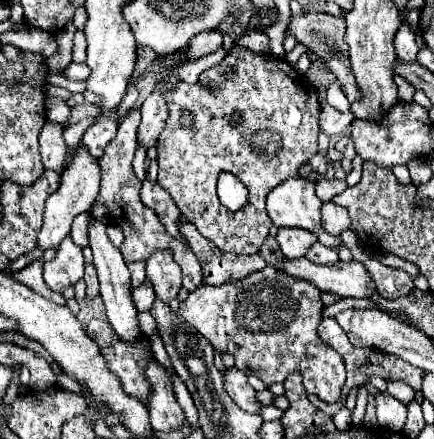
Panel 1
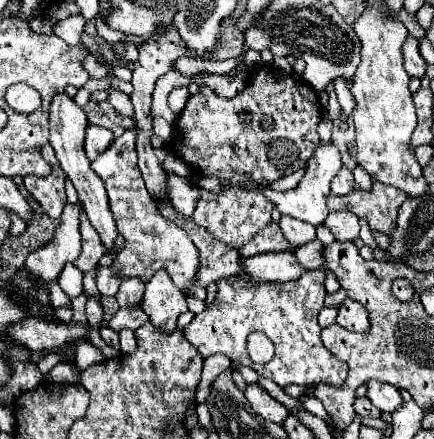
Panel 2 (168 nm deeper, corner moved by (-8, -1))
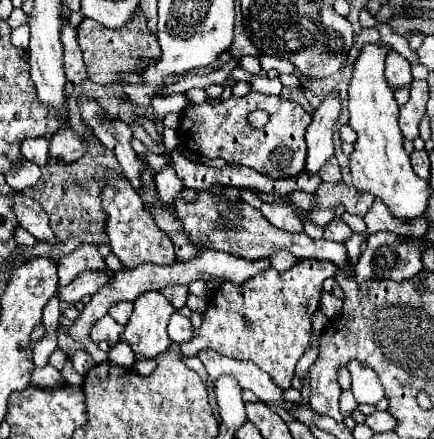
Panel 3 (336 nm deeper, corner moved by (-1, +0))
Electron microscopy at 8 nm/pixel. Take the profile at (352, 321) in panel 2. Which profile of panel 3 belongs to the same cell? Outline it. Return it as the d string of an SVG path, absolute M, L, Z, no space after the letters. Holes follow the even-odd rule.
M323 292L321 296L321 304L319 304L319 310L329 318L329 320L335 320L341 316L341 308L343 308L343 302L339 298L335 298L333 294L327 294Z

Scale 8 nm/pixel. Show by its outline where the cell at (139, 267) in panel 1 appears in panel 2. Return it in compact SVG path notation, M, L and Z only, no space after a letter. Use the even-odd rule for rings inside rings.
M134 277L134 279L126 279L120 285L120 289L116 293L116 299L118 299L120 307L130 307L132 309L132 307L140 305L142 295L144 295L144 283Z

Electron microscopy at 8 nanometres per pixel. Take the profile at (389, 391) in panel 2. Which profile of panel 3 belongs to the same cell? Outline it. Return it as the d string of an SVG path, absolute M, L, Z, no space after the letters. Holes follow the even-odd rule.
M355 360L347 370L351 372L351 390L359 404L377 404L385 396L383 384L369 366Z

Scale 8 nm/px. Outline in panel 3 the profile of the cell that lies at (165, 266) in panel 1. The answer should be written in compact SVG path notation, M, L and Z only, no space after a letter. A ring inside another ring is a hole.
M145 292L135 300L135 310L125 324L121 340L129 342L137 360L149 360L169 348L167 322L175 314L173 304L161 292Z

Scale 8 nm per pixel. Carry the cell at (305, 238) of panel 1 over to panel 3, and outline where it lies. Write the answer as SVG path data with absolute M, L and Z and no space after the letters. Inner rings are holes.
M263 204L261 212L279 230L285 230L285 232L303 232L303 222L299 220L299 216L295 216L295 210L289 208L289 206Z

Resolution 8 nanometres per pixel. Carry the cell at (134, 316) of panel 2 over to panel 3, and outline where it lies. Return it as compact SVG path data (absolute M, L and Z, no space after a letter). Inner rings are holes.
M109 314L103 316L95 326L93 326L93 332L91 332L91 340L93 342L101 342L101 340L109 340L109 342L119 342L119 336L123 334L125 326L115 322Z

